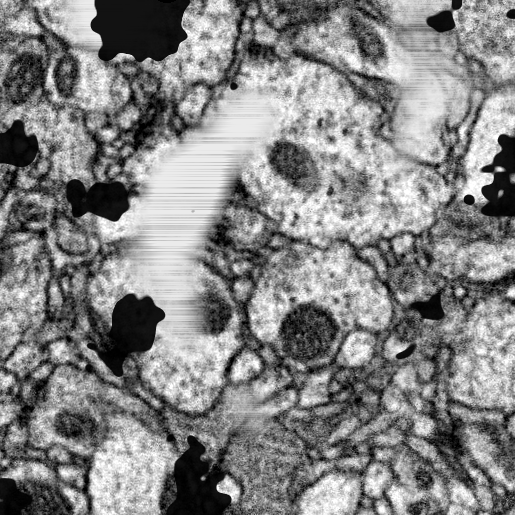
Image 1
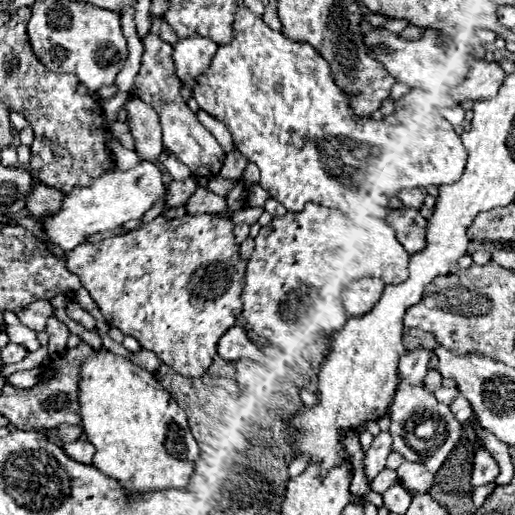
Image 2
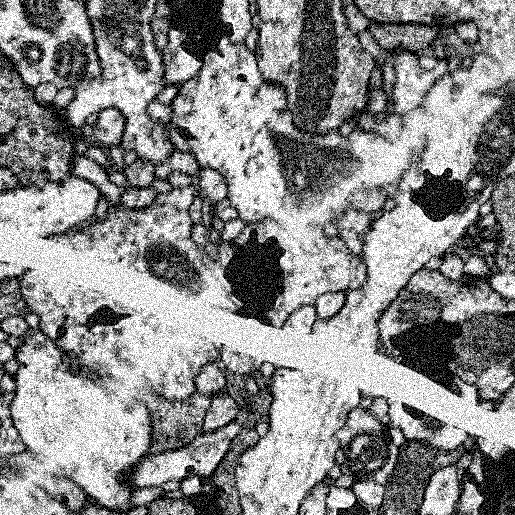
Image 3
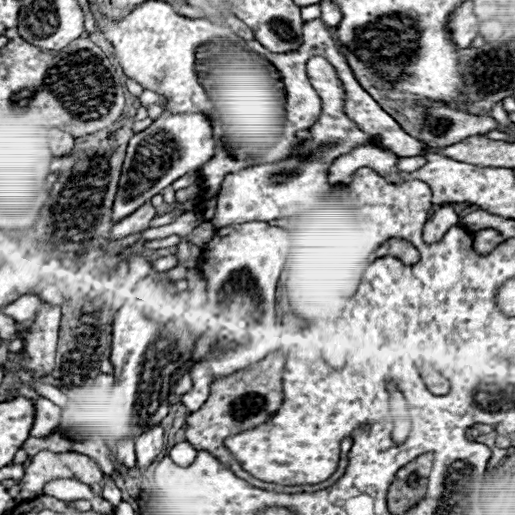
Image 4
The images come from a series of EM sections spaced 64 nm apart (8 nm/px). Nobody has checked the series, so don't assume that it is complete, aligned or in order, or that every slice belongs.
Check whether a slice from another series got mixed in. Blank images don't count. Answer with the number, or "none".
4

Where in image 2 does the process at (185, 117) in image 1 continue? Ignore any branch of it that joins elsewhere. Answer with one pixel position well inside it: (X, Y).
(193, 57)

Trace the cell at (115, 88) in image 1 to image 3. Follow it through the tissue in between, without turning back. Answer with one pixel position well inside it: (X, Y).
(43, 31)

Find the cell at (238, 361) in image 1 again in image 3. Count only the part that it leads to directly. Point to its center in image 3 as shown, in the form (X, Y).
(213, 379)

